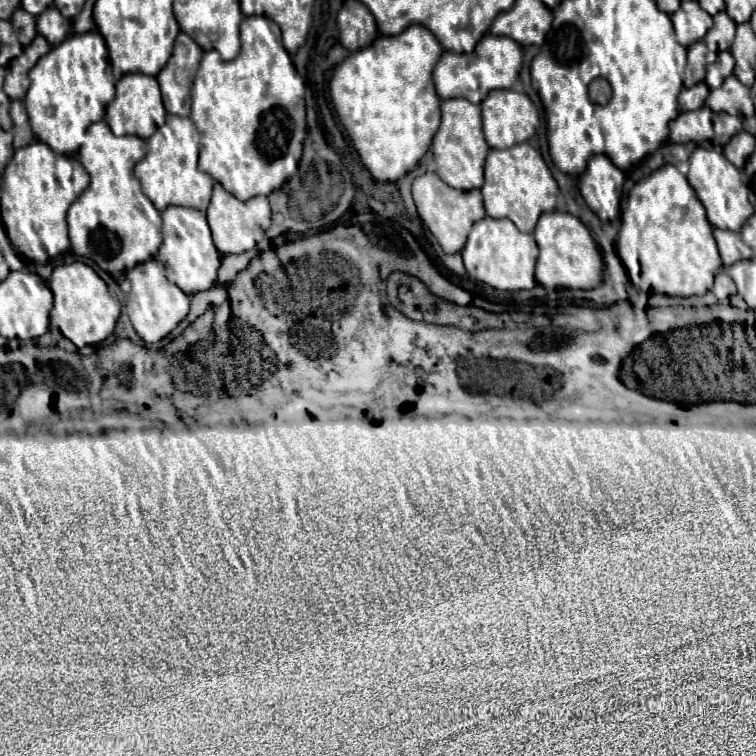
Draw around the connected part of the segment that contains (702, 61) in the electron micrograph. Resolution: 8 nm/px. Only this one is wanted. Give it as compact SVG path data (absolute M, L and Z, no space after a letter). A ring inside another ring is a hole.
M702 41L688 47L688 67L690 67L696 83L704 81L704 77L706 77L706 65L708 65L706 55L708 55L708 47Z

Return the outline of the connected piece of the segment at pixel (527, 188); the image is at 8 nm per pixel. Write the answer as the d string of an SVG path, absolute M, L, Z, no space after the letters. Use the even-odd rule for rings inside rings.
M518 143L510 149L490 149L484 165L482 197L490 217L508 217L522 233L532 233L538 217L556 209L558 185L542 155L532 145Z

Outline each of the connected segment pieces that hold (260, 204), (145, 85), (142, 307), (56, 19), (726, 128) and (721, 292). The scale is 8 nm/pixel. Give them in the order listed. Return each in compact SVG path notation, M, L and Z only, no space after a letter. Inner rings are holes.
M216 183L212 190L212 196L206 211L206 217L210 229L212 229L212 237L214 237L214 245L222 255L228 253L244 253L248 249L254 249L257 243L262 239L254 239L255 235L260 235L270 227L270 205L268 195L257 195L248 199L248 201L240 201L236 197L232 197L232 193L228 193L220 183Z
M144 73L124 75L116 83L116 97L108 103L104 121L110 125L114 135L136 135L140 139L148 139L158 129L158 121L156 121L158 101L160 101L160 127L162 127L164 119L166 119L166 111L164 111L164 105L162 105L160 87L158 87L156 77L148 77Z
M150 259L126 273L128 281L132 283L132 297L126 303L126 313L136 329L136 333L144 339L144 343L158 343L162 341L182 319L186 319L190 309L190 299L182 293L180 287L172 285L166 279L166 269L160 261Z
M48 7L38 15L38 33L44 35L50 45L58 45L70 33L70 21L64 19L56 7Z
M716 113L712 117L712 123L714 123L714 133L716 133L714 145L718 145L718 147L724 147L732 135L742 131L742 121L728 113Z
M720 269L716 273L716 279L714 279L714 287L712 287L712 293L718 297L718 301L726 301L732 293L736 291L736 285L734 281L728 277L728 273L724 269Z

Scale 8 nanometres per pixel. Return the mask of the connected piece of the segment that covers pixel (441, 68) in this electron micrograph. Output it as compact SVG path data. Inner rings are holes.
M486 33L476 45L474 53L450 53L444 51L434 67L434 85L440 99L462 97L472 103L480 103L494 89L510 89L518 79L522 67L522 47L510 37L492 37Z

